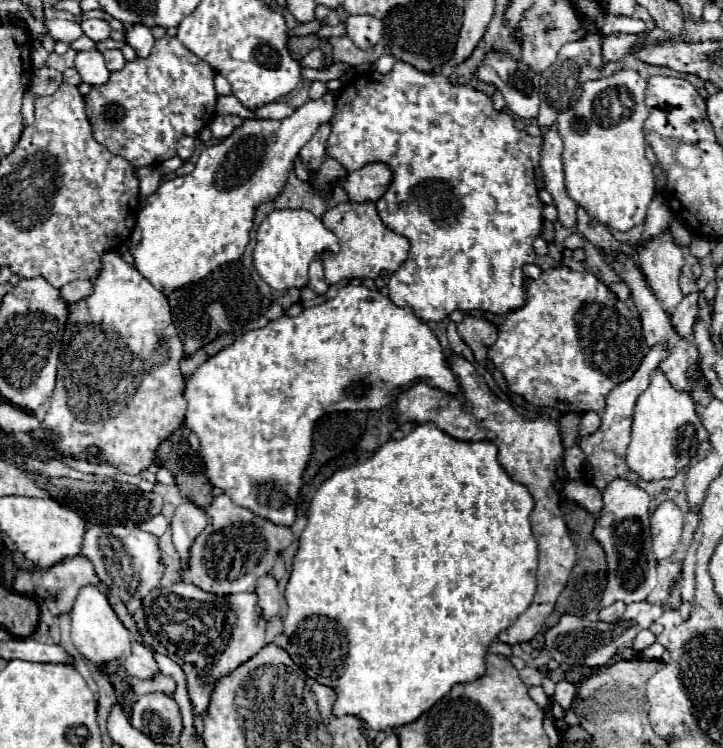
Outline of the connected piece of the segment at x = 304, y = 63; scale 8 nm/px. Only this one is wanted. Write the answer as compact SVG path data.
M312 49L306 53L300 61L300 67L312 67L312 69L322 69L324 67L324 53L320 49Z

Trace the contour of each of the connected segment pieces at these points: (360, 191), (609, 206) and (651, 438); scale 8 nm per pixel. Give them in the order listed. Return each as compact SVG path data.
M370 163L354 173L348 173L340 185L348 193L350 201L364 203L364 201L378 201L388 189L390 181L392 171L384 163Z
M618 71L612 77L588 81L584 83L584 93L578 99L576 107L568 109L566 113L560 113L556 121L558 133L564 141L562 161L564 161L568 195L580 207L584 207L590 217L618 231L628 231L636 225L642 225L646 217L646 209L654 197L654 173L650 161L644 157L646 141L642 127L648 117L648 109L644 105L644 89L646 89L646 79L640 77L636 71Z
M656 369L650 375L648 389L638 397L634 407L632 441L626 451L626 461L630 469L644 481L656 481L678 475L696 455L700 443L698 441L700 425L702 421L696 415L694 401L690 399L690 395L676 391L666 379L666 375L660 369Z

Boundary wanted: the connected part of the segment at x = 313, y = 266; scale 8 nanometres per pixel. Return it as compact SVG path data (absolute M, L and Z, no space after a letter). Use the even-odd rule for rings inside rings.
M314 259L314 261L310 263L308 275L310 275L308 287L314 289L318 295L324 295L326 289L328 289L328 283L324 281L324 271L322 271L322 261L320 261L320 259Z

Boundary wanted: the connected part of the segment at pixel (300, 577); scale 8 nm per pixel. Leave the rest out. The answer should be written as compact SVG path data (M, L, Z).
M416 425L398 441L386 441L370 459L344 469L338 469L314 493L308 509L308 523L300 535L298 553L286 585L288 613L284 617L284 635L290 639L286 651L304 673L338 693L334 715L354 715L368 723L370 729L388 731L406 723L414 723L422 713L430 711L436 701L448 695L456 683L470 683L484 675L484 657L488 645L498 633L510 627L522 615L536 593L538 549L530 527L530 513L534 509L528 489L512 481L498 461L498 447L492 441L456 441L442 433L436 425Z

